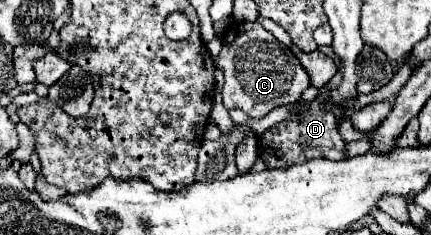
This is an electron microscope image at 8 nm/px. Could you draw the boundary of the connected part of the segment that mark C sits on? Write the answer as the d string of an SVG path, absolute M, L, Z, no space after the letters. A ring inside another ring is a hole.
M235 21L223 35L223 49L215 59L217 69L225 73L221 99L227 109L243 109L249 117L261 119L271 109L293 105L309 87L309 75L289 47L279 43L261 23Z

